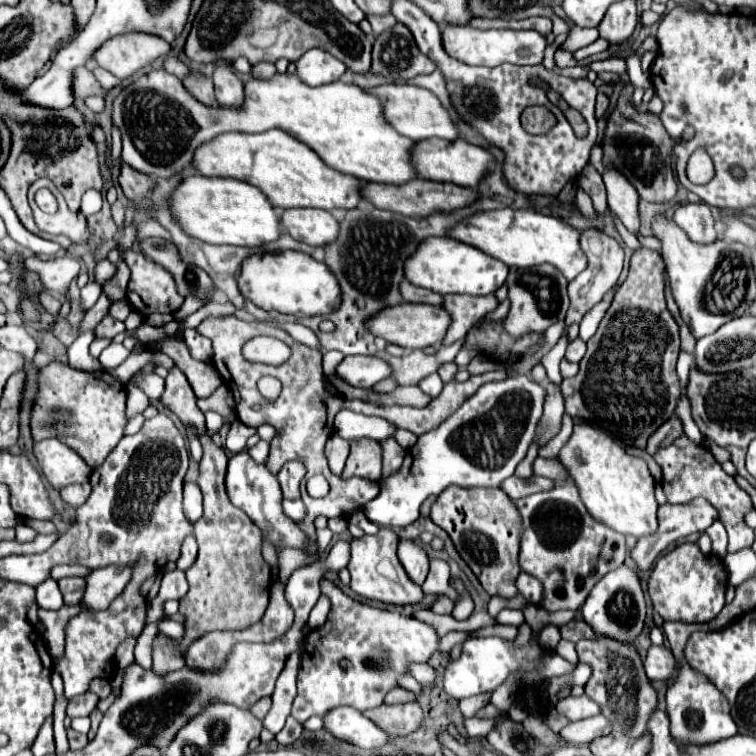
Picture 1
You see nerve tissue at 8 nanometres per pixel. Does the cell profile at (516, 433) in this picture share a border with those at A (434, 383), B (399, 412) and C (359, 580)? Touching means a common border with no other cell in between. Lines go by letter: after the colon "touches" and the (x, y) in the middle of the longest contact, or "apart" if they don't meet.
A: apart
B: touches (461, 404)
C: touches (388, 527)

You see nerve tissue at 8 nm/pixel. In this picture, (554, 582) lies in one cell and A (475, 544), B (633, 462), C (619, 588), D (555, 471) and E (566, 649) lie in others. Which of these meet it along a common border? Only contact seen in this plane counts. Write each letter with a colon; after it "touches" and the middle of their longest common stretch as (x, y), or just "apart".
A: touches (522, 534)
B: touches (589, 512)
C: touches (599, 580)
D: touches (561, 480)
E: apart

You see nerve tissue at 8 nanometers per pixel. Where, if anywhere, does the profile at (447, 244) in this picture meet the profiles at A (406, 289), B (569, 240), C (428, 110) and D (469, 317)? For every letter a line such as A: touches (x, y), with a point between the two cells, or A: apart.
A: touches (423, 287)
B: touches (480, 250)
C: apart
D: touches (468, 294)

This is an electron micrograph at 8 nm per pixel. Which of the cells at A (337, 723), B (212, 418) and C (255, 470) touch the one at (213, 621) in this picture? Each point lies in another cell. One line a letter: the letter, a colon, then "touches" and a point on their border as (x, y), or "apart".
A: apart
B: touches (205, 425)
C: touches (235, 505)

